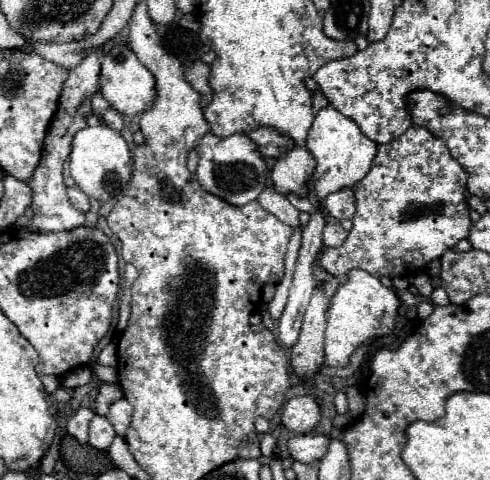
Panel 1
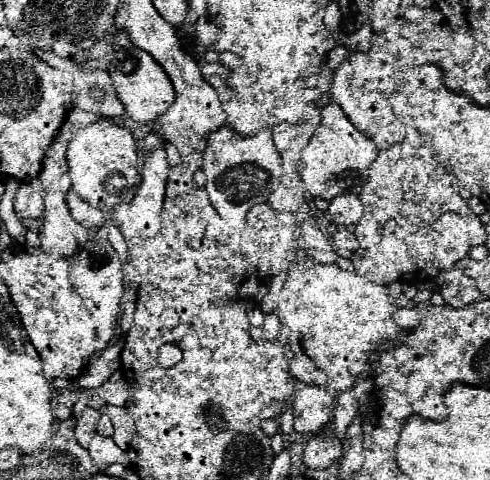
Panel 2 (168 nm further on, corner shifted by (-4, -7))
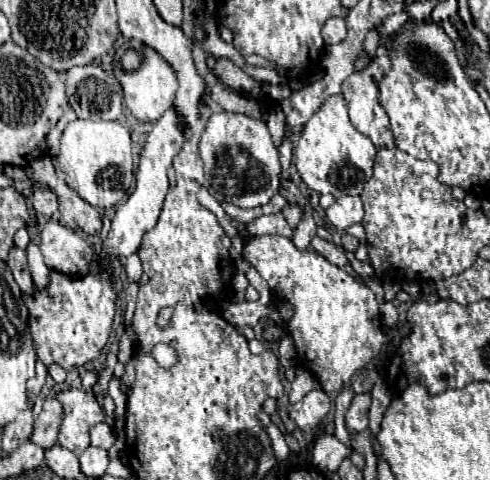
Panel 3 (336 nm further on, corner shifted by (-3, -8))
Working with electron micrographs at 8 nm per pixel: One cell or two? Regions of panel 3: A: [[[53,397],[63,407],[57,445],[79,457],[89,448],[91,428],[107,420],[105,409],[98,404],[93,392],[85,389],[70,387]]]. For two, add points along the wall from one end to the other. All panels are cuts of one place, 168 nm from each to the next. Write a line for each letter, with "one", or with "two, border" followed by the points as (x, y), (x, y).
A: one

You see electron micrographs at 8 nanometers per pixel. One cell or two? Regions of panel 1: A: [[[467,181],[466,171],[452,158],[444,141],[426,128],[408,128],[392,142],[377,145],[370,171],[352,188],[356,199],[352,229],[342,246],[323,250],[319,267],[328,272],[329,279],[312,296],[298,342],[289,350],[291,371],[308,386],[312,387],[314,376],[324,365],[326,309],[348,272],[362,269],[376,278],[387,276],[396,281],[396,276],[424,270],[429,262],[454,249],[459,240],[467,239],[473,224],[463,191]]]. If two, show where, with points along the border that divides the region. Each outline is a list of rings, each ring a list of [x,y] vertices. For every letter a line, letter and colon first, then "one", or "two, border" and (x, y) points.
A: one

